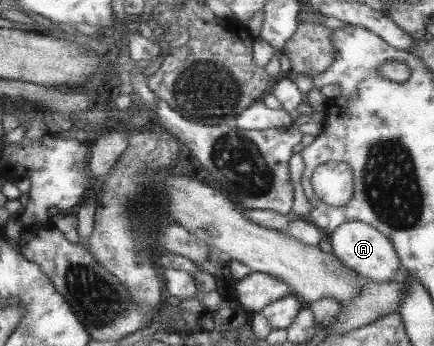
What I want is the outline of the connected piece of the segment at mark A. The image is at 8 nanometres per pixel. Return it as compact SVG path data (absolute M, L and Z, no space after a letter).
M346 222L330 235L327 235L326 238L329 240L333 255L341 260L347 268L359 275L363 275L368 281L375 284L393 281L396 271L400 267L399 258L389 238L381 235L373 227L369 227L365 223Z

